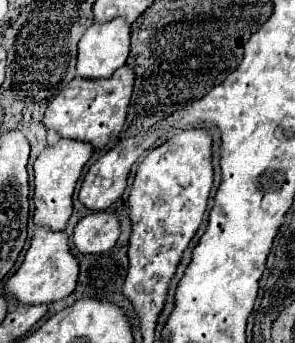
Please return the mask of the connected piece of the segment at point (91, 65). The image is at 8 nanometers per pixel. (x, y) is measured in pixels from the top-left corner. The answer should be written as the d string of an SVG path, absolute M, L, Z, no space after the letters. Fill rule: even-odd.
M114 18L106 24L92 24L80 38L76 72L82 78L110 78L126 64L130 52L130 24Z

